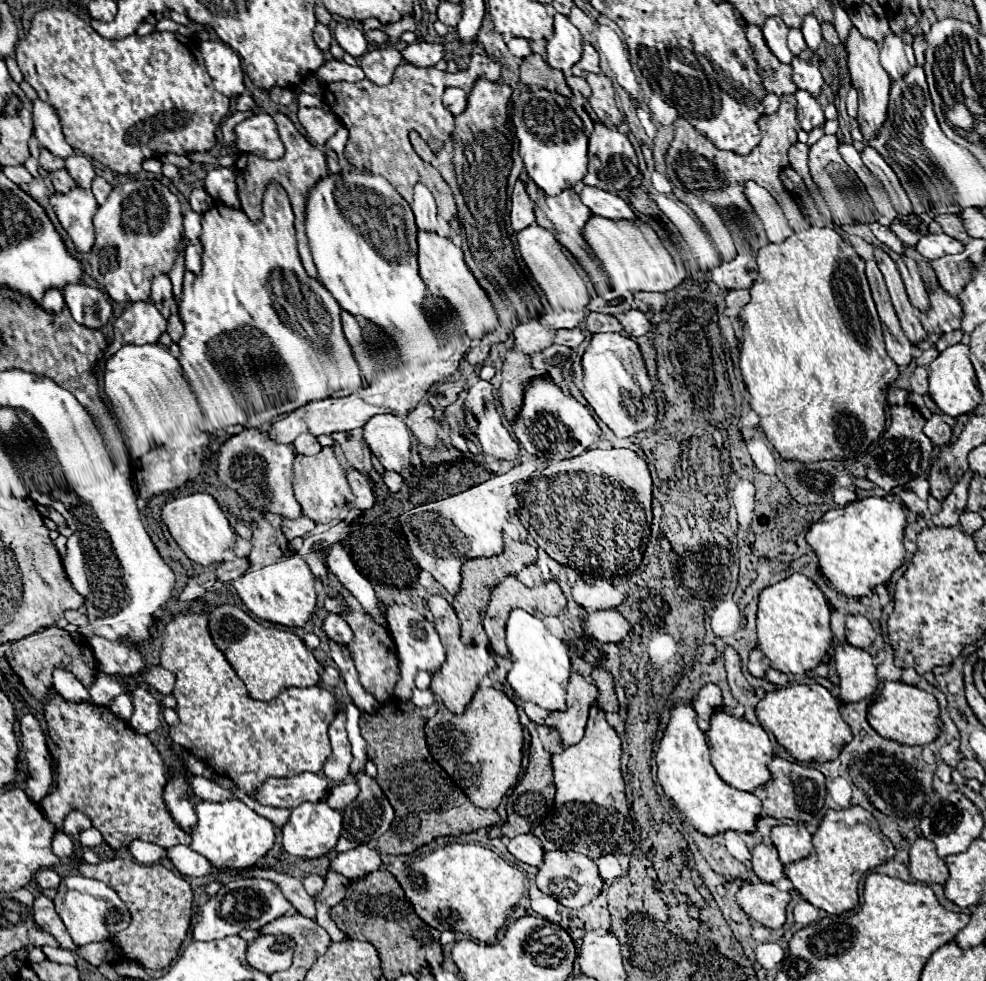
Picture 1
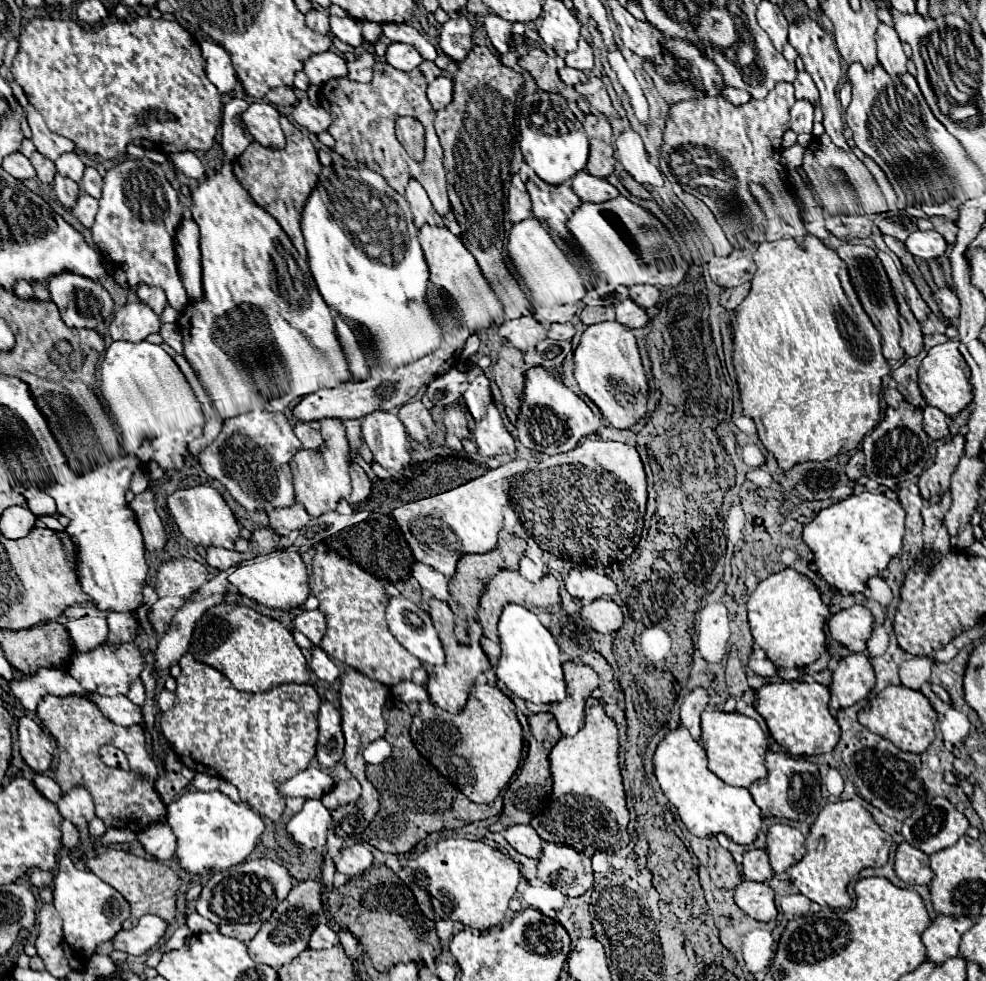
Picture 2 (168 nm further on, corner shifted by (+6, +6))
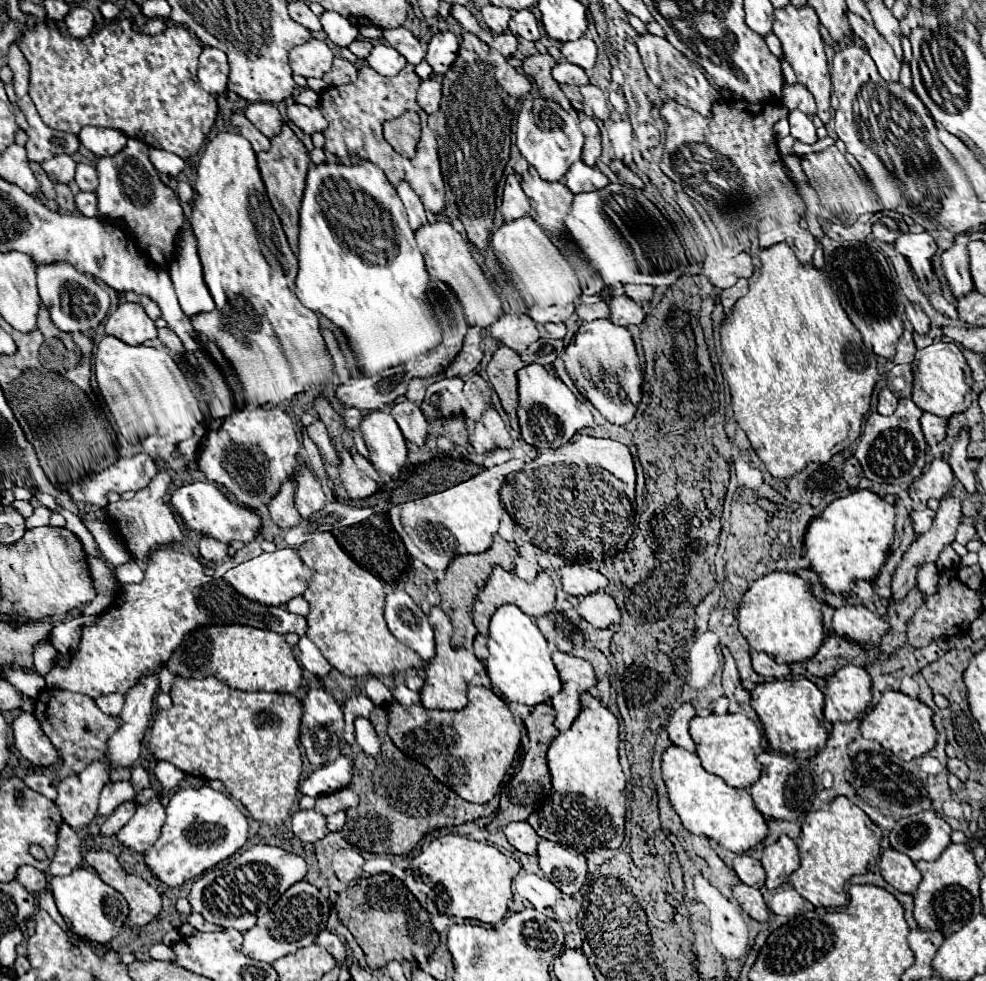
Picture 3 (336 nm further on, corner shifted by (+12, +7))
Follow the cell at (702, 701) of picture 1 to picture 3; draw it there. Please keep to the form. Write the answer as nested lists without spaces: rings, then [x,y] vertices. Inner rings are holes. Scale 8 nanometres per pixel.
[[[684,703],[682,707],[678,707],[674,711],[674,715],[670,717],[670,723],[668,723],[668,735],[670,735],[670,741],[688,749],[688,751],[696,751],[696,745],[688,733],[688,723],[690,719],[696,715],[696,709],[692,707],[692,703]]]

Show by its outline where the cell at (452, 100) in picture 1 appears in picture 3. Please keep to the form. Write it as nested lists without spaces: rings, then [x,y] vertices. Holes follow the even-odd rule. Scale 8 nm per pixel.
[[[434,77],[426,79],[418,87],[418,105],[426,113],[436,113],[440,109],[440,99],[442,99],[442,83]]]

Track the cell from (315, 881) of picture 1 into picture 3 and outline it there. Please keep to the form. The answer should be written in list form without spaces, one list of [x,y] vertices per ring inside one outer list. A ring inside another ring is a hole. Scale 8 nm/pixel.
[[[300,881],[296,885],[292,885],[282,897],[280,901],[258,919],[258,923],[244,933],[244,943],[242,943],[242,953],[248,955],[250,959],[256,961],[266,961],[266,963],[274,963],[276,959],[296,953],[298,949],[312,945],[316,939],[316,933],[320,929],[324,929],[324,923],[328,921],[328,913],[330,913],[330,903],[328,899],[310,883]]]

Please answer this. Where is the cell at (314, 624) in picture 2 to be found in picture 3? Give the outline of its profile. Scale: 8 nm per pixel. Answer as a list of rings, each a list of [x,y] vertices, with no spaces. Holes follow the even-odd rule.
[[[172,549],[154,551],[150,555],[148,569],[144,573],[144,581],[138,585],[124,585],[120,597],[134,597],[134,599],[116,603],[110,611],[106,611],[98,617],[98,623],[94,627],[84,627],[80,647],[70,657],[70,665],[56,667],[54,671],[48,673],[48,677],[46,677],[48,687],[84,693],[92,699],[96,699],[100,695],[108,695],[108,693],[122,693],[124,695],[150,667],[168,661],[168,657],[180,645],[180,641],[184,639],[184,635],[188,631],[196,629],[198,625],[208,625],[210,621],[214,621],[216,625],[242,623],[242,625],[252,625],[258,629],[270,629],[270,631],[276,631],[280,635],[296,633],[302,637],[308,631],[306,617],[294,615],[282,607],[266,607],[262,603],[248,601],[246,597],[236,593],[236,589],[232,589],[232,585],[228,585],[224,579],[208,577],[202,571],[202,565],[194,557],[182,555],[182,553],[172,551]]]

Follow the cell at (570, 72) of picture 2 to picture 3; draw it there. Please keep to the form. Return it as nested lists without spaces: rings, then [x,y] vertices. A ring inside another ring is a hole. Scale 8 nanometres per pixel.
[[[558,63],[554,69],[552,69],[552,77],[562,85],[562,83],[568,83],[568,85],[586,85],[588,83],[588,75],[584,73],[584,69],[580,69],[578,65],[572,65],[572,63]]]

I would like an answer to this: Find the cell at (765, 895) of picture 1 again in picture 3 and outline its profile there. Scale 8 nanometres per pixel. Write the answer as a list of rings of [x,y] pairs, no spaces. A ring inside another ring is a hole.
[[[738,883],[734,889],[734,899],[738,901],[738,905],[742,907],[744,913],[748,913],[752,919],[756,921],[768,921],[770,913],[768,913],[768,907],[764,903],[764,897],[762,893],[756,889],[756,887],[750,887],[750,885],[744,885],[744,883]]]

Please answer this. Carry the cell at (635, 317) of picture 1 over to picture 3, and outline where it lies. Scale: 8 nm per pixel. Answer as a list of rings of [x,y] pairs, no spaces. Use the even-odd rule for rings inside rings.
[[[620,295],[620,297],[612,299],[608,305],[610,305],[610,321],[614,325],[622,325],[622,327],[628,327],[632,323],[638,325],[646,317],[644,309],[626,295]]]

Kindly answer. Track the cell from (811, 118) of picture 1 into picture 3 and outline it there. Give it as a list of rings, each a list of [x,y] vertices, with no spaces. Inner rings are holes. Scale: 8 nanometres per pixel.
[[[794,109],[790,111],[788,115],[788,121],[790,121],[790,135],[802,143],[816,143],[816,127],[812,123],[812,119],[802,113],[800,109]]]

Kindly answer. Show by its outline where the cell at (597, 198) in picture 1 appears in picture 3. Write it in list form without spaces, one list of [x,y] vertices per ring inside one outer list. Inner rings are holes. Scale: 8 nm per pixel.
[[[576,161],[564,175],[564,183],[572,193],[588,193],[604,189],[610,181],[598,171],[598,167],[588,167],[582,161]]]

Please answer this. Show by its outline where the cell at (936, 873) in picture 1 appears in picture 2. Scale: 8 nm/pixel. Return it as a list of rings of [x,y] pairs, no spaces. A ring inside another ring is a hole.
[[[902,842],[896,848],[894,858],[894,872],[896,876],[906,884],[924,884],[928,886],[934,878],[934,872],[930,870],[930,860],[924,852],[918,848]]]

